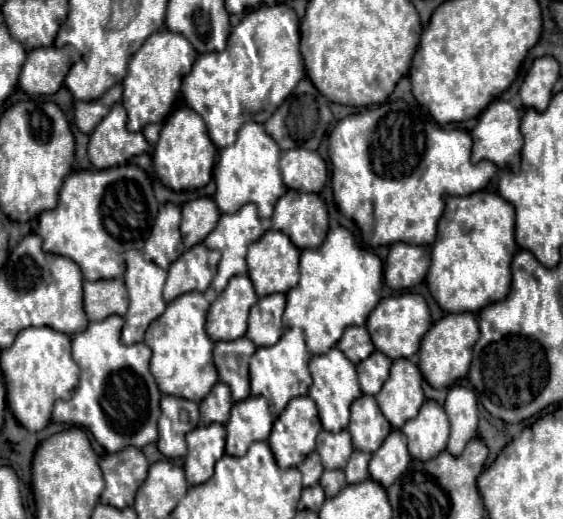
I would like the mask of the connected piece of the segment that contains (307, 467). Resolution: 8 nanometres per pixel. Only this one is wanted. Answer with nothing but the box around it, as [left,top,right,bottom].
[299,453,323,487]

